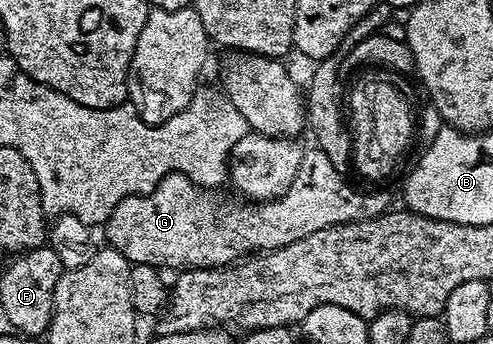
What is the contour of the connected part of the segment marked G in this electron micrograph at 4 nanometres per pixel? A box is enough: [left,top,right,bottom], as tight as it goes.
[103,146,390,270]

